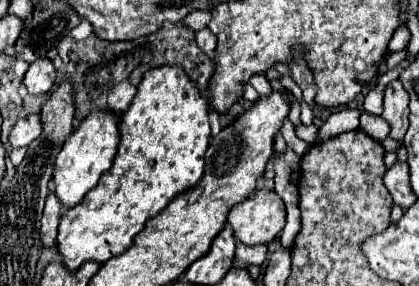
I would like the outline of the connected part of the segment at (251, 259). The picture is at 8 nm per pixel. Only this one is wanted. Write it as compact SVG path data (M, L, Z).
M237 242L233 268L247 268L247 266L251 266L251 264L263 264L265 258L267 258L267 246L265 246L265 244L247 246L247 244Z

